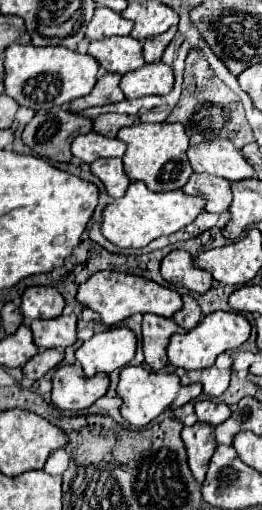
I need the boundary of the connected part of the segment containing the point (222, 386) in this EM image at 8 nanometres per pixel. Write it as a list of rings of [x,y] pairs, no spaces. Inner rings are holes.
[[[207,367],[207,369],[201,369],[201,371],[177,369],[177,375],[179,375],[179,379],[181,379],[183,385],[199,381],[203,385],[203,393],[207,393],[211,397],[219,397],[229,387],[231,369],[225,369],[225,371],[219,371],[217,367]]]

